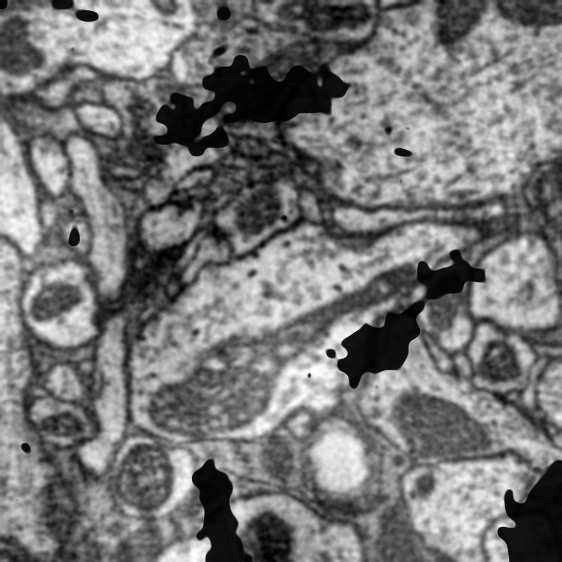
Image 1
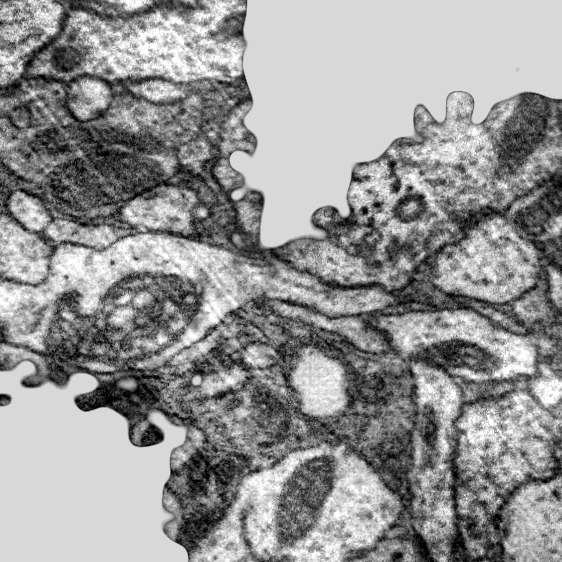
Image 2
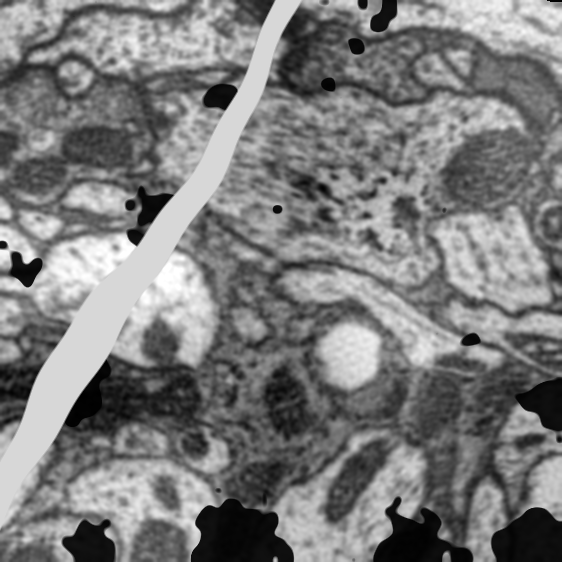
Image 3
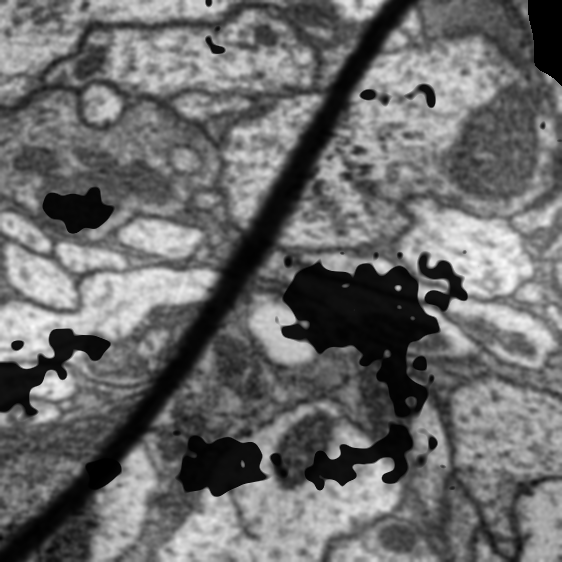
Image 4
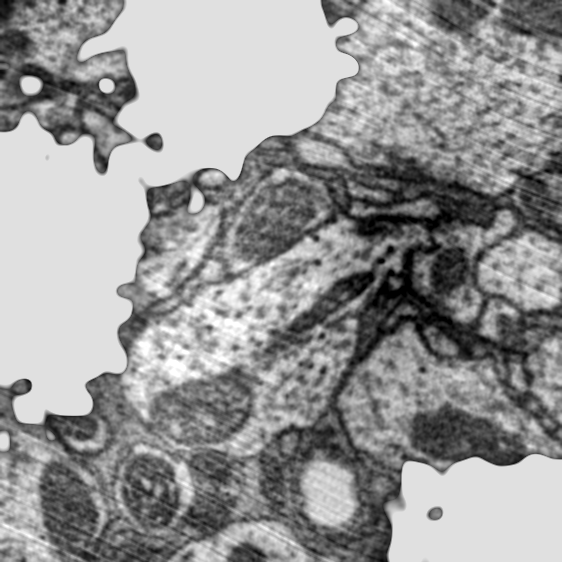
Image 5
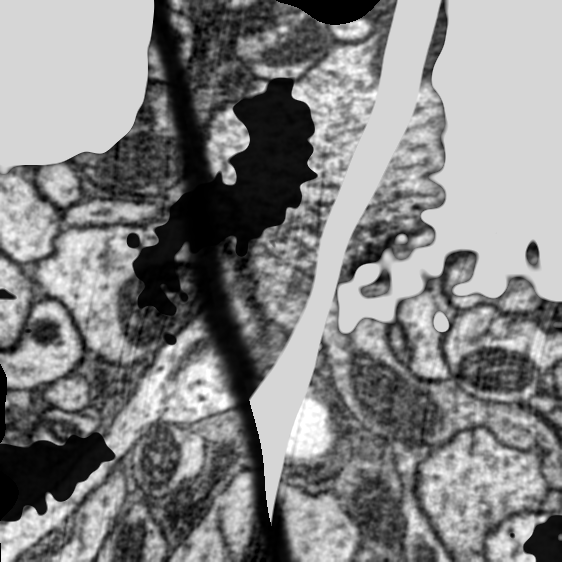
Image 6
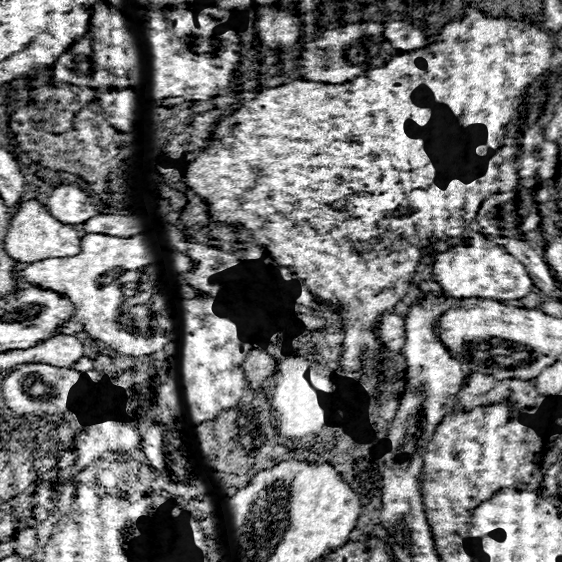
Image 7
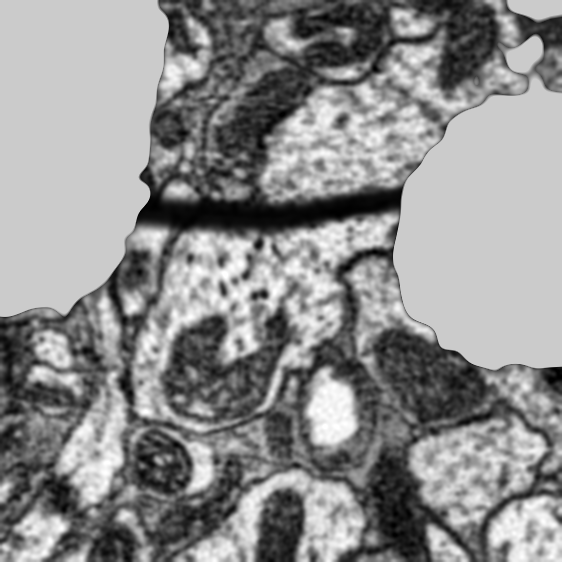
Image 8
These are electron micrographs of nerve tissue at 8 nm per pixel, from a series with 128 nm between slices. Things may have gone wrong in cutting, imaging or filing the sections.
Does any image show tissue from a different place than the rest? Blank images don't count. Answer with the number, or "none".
none

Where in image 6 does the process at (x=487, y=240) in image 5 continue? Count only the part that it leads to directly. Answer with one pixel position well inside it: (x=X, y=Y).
(x=424, y=312)

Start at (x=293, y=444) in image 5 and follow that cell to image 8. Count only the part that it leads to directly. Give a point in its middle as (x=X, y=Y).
(x=291, y=393)

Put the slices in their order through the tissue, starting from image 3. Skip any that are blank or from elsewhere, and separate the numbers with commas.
3, 4, 2, 7, 6, 8, 1, 5

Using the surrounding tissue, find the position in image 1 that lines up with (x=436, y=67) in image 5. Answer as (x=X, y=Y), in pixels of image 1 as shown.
(x=445, y=60)

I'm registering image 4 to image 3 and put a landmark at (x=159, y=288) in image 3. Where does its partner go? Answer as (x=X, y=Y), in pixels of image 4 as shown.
(x=172, y=305)

